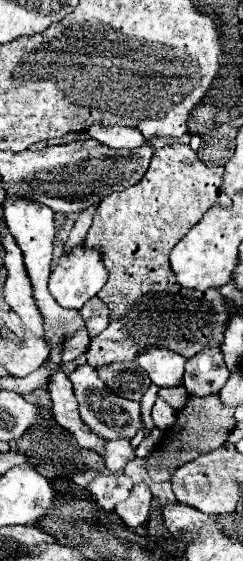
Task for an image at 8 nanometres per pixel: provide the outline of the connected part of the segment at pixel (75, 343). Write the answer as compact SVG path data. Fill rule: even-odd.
M86 330L76 332L72 338L68 338L64 342L62 348L62 362L74 362L78 356L82 356L86 352L86 346L90 346L90 336Z

